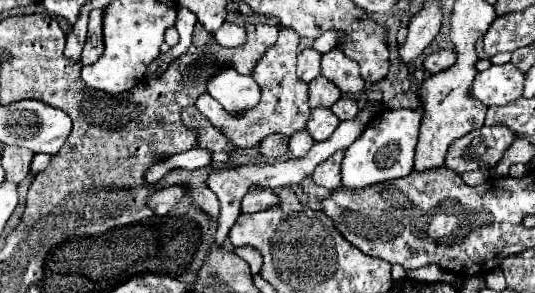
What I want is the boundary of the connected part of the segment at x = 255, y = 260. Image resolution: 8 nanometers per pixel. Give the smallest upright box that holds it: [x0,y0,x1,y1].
[235,246,263,276]

